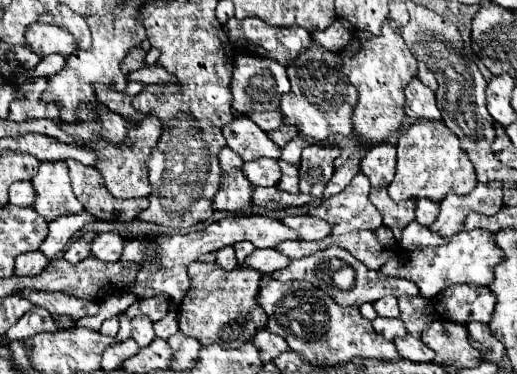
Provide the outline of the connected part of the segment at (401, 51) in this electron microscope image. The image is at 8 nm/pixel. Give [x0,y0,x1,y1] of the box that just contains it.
[341,24,417,144]

